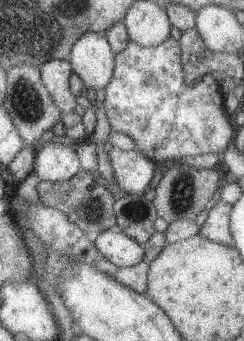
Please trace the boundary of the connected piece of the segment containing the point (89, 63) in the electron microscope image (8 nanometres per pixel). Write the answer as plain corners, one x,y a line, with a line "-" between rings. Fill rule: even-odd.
87,33
73,45
69,61
72,64
72,72
78,74
83,80
84,88
97,91
100,88
106,88
111,80
114,73
115,55
104,33

